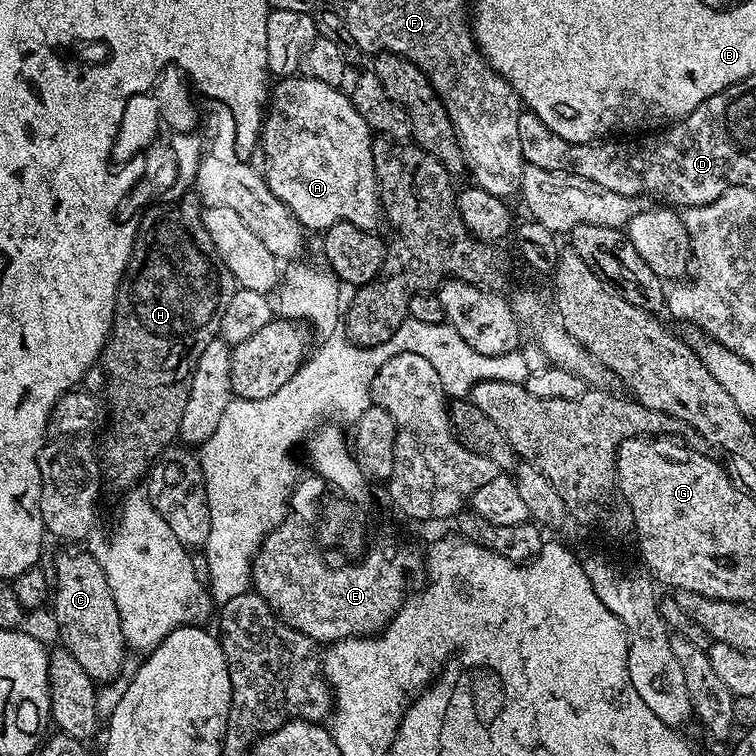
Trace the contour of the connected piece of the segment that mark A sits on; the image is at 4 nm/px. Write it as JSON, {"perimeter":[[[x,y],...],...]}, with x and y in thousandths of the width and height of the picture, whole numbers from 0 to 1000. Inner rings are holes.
{"perimeter":[[[393,98],[364,107],[352,143],[349,167],[344,172],[343,200],[349,201],[347,231],[354,239],[361,261],[386,279],[397,300],[427,304],[456,291],[485,307],[505,296],[503,245],[497,242],[492,188],[495,176],[474,151],[459,120],[431,114],[415,103]]]}

